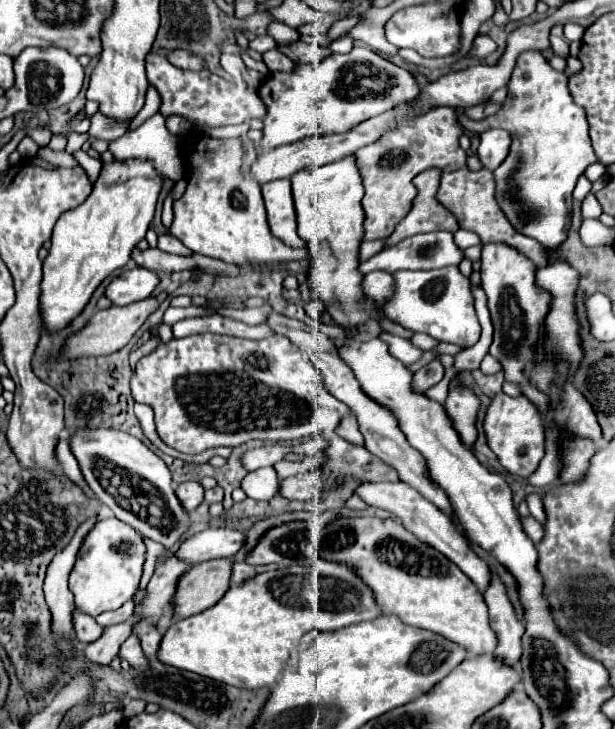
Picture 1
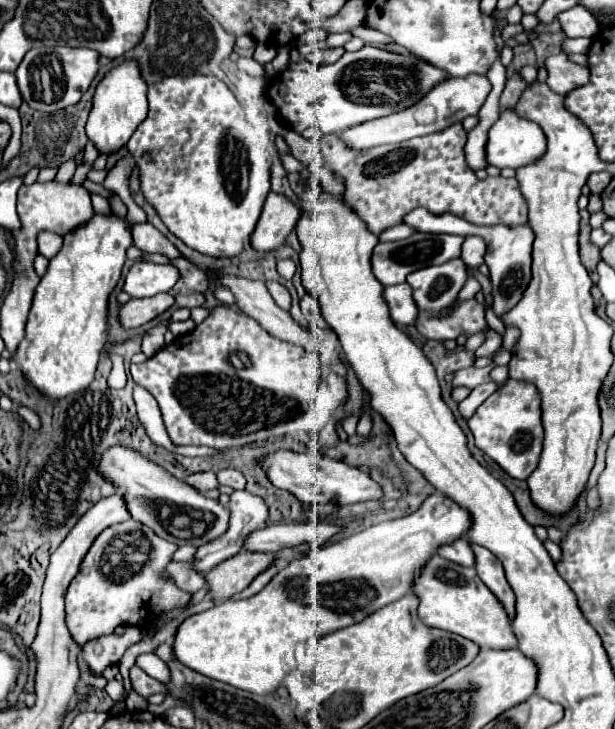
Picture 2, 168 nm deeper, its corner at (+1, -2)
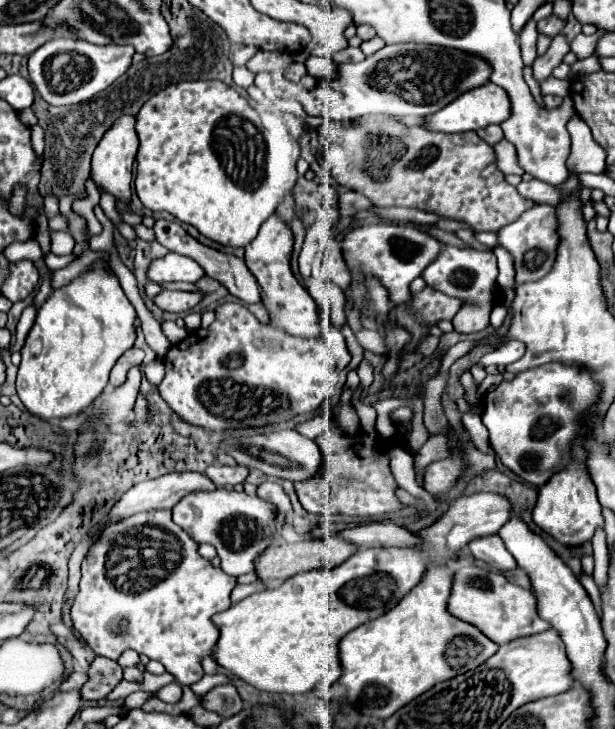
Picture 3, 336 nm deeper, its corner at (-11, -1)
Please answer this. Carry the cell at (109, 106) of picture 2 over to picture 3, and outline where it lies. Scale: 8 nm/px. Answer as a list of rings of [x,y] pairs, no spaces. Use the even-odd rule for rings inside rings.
[[[124,114],[120,116],[120,120],[116,120],[108,132],[102,136],[100,144],[94,150],[92,156],[92,178],[98,184],[98,188],[104,188],[108,192],[112,192],[116,198],[120,198],[122,202],[128,204],[130,198],[130,180],[132,180],[132,164],[138,152],[138,134],[136,134],[136,116],[132,114]]]

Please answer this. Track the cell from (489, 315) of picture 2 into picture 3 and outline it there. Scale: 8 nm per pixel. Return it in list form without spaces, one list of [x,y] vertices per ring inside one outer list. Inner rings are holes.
[[[512,340],[512,342],[508,342],[508,344],[504,344],[504,346],[488,352],[488,354],[480,360],[480,364],[484,364],[484,366],[490,366],[490,364],[508,366],[508,364],[520,360],[520,358],[524,356],[524,352],[526,352],[526,346],[524,346],[522,342]]]

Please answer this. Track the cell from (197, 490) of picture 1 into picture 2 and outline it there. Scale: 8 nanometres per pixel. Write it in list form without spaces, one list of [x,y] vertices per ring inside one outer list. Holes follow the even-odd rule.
[[[200,471],[200,473],[192,473],[186,477],[186,483],[190,483],[192,487],[196,487],[198,491],[208,491],[208,489],[216,489],[220,483],[216,479],[216,473],[212,471]]]

